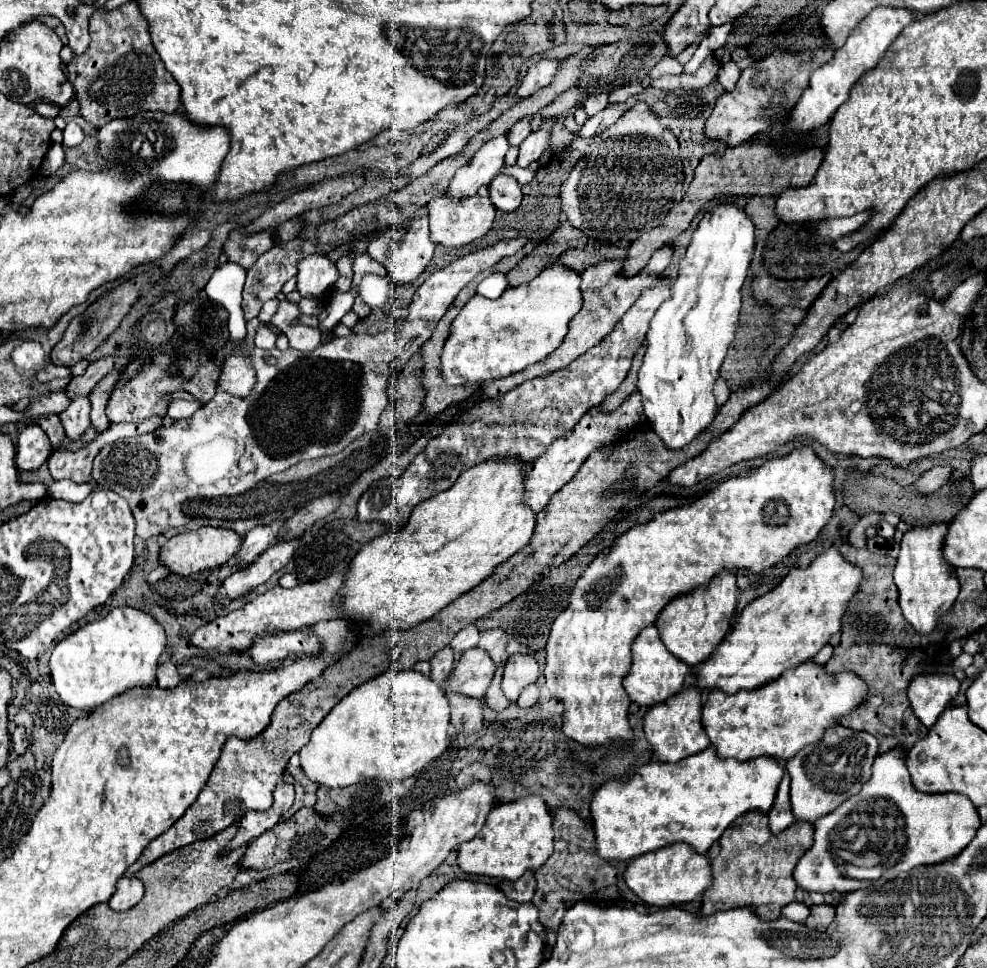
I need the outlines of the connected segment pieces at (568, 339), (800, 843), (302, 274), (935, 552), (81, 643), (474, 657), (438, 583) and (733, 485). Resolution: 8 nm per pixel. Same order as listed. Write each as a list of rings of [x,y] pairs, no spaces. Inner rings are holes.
[[[662,247],[658,249],[648,265],[634,277],[624,277],[620,275],[620,269],[622,269],[622,261],[602,261],[598,265],[592,265],[590,269],[586,269],[580,277],[582,277],[582,285],[580,285],[580,291],[582,291],[582,309],[574,315],[574,319],[570,321],[570,331],[568,335],[564,337],[562,345],[550,353],[550,357],[546,357],[544,361],[538,361],[510,377],[502,377],[502,379],[494,379],[494,381],[486,381],[480,385],[480,399],[492,399],[492,397],[498,397],[506,391],[510,391],[512,387],[524,383],[524,381],[530,381],[530,379],[536,379],[536,377],[542,377],[542,375],[548,375],[552,371],[558,371],[562,367],[568,367],[574,359],[578,359],[580,355],[584,355],[588,349],[592,349],[596,343],[600,343],[608,333],[612,333],[612,329],[616,327],[616,323],[624,317],[624,313],[634,305],[634,301],[640,297],[640,293],[648,287],[654,287],[654,277],[660,277],[662,271],[668,267],[672,259],[672,247]]]
[[[762,813],[740,815],[720,837],[720,853],[712,861],[712,885],[702,893],[702,915],[750,907],[762,921],[780,917],[780,909],[794,901],[796,881],[792,871],[812,847],[812,827],[796,823],[780,835],[772,835],[768,817]]]
[[[310,255],[298,263],[298,293],[302,297],[320,299],[334,289],[338,279],[336,265],[326,255]]]
[[[948,523],[930,527],[912,527],[904,533],[900,543],[900,555],[896,559],[894,583],[900,591],[900,607],[904,617],[914,625],[916,631],[928,635],[936,627],[936,619],[946,615],[958,597],[960,585],[956,571],[942,559],[942,539]]]
[[[116,607],[104,619],[86,623],[84,627],[74,631],[70,637],[62,639],[62,643],[58,643],[52,649],[50,677],[52,677],[52,683],[56,687],[56,693],[60,695],[60,699],[66,705],[90,713],[98,705],[110,701],[116,695],[122,695],[124,691],[128,691],[132,687],[154,685],[158,659],[164,653],[164,649],[166,649],[166,633],[158,621],[154,621],[148,613],[142,613],[134,607]]]
[[[478,647],[462,653],[460,661],[452,669],[452,677],[444,689],[464,695],[464,697],[482,697],[494,677],[494,661],[490,655]]]
[[[494,459],[462,471],[458,481],[448,491],[422,501],[414,509],[404,529],[366,543],[358,557],[354,557],[354,561],[350,563],[344,589],[340,591],[340,607],[344,609],[346,617],[362,625],[364,637],[370,637],[374,631],[382,631],[388,625],[414,627],[420,621],[434,617],[460,595],[480,585],[494,573],[500,563],[526,547],[534,533],[536,515],[522,501],[522,485],[524,463],[520,463],[518,459]]]
[[[800,445],[790,455],[770,459],[744,477],[724,481],[718,489],[696,499],[692,505],[658,513],[650,523],[636,525],[618,537],[608,555],[600,553],[576,581],[570,605],[552,623],[546,643],[544,677],[548,691],[564,703],[564,735],[586,747],[628,747],[634,735],[628,723],[630,699],[622,687],[622,679],[630,673],[630,647],[638,633],[654,625],[658,613],[672,599],[692,593],[696,587],[706,587],[722,569],[762,573],[788,557],[796,547],[814,541],[830,521],[834,503],[834,473],[824,467],[810,447]]]

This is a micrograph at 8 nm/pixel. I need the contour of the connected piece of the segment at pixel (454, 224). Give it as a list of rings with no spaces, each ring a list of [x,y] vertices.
[[[482,187],[474,197],[462,199],[462,201],[454,201],[454,199],[450,199],[446,195],[434,197],[428,203],[432,241],[436,245],[442,245],[442,247],[448,247],[448,249],[468,245],[468,243],[484,237],[490,231],[490,227],[494,223],[494,215],[496,215],[496,209],[494,209],[494,205],[492,205],[492,201],[488,197],[488,187]]]

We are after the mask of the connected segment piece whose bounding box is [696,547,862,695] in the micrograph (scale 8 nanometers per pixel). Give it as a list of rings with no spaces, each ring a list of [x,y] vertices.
[[[836,547],[826,549],[806,569],[790,569],[776,589],[744,607],[732,633],[722,641],[716,653],[698,667],[696,687],[700,691],[720,689],[726,695],[734,695],[742,689],[752,691],[776,681],[786,669],[814,659],[828,639],[840,631],[840,617],[858,591],[860,581],[862,571],[850,565]]]

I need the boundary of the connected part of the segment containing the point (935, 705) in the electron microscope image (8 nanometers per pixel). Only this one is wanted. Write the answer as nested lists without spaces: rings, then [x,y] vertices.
[[[950,673],[922,675],[912,679],[908,687],[908,699],[912,703],[914,715],[926,725],[932,727],[938,715],[952,705],[960,689],[960,681]]]

